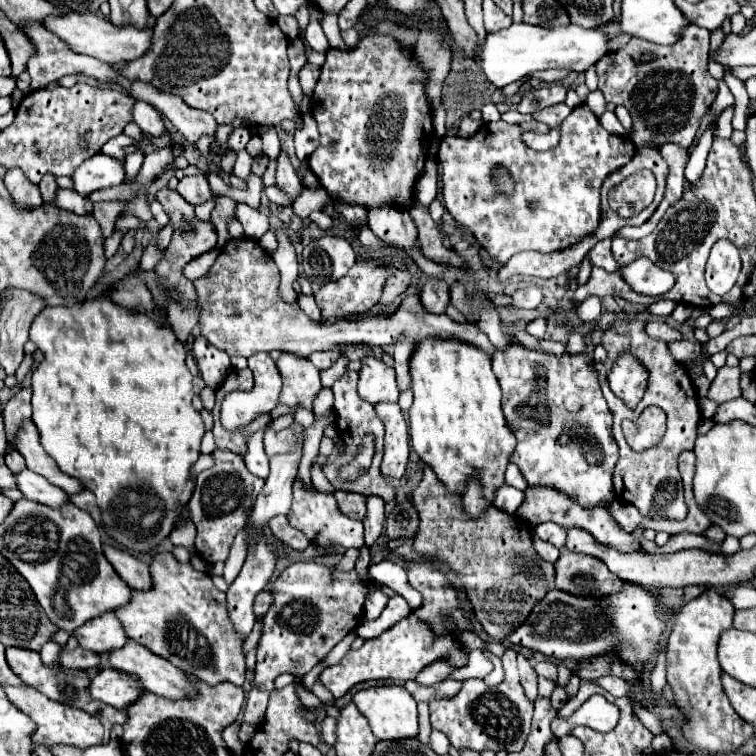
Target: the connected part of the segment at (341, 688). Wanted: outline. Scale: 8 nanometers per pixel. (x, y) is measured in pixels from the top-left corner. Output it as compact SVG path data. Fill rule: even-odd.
M405 563L409 583L423 595L423 603L419 609L411 611L409 617L395 623L391 629L387 629L377 639L365 641L365 645L357 651L349 649L345 657L333 665L323 669L321 683L335 695L335 699L341 699L351 687L363 681L373 679L393 679L393 681L409 681L415 679L421 669L435 661L447 661L451 667L465 667L467 665L467 649L461 643L461 633L473 631L469 617L463 613L457 597L457 589L447 581L441 569L429 565L429 563ZM445 619L453 621L453 627L445 625Z

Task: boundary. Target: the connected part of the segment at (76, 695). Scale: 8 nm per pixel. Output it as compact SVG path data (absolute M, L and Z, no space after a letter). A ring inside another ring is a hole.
M9 647L7 649L7 663L13 669L13 673L21 677L21 681L25 685L35 687L45 697L49 697L53 701L59 701L63 705L69 705L69 707L77 707L77 709L101 719L103 725L105 725L107 735L109 735L113 725L123 725L127 721L127 711L119 711L119 709L113 709L113 707L107 709L105 703L99 703L97 699L91 697L91 693L89 693L91 679L85 671L71 671L71 669L63 669L63 667L47 667L47 665L41 663L41 657L39 657L37 651L27 651L27 649L19 649L19 647ZM107 711L109 711L109 719L107 719Z

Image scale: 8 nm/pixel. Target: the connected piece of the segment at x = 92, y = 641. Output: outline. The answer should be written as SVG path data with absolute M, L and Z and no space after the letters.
M115 613L91 619L91 623L85 623L83 627L79 627L79 631L75 631L75 637L79 639L79 645L83 649L89 649L99 655L121 649L127 643L125 629L121 621L115 619Z

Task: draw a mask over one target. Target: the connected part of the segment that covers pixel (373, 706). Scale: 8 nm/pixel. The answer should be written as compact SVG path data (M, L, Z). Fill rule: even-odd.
M391 685L391 687L373 687L373 689L363 689L353 697L353 703L357 709L367 717L373 735L379 741L399 741L399 739L411 739L417 737L419 733L419 723L417 723L417 701L407 693L405 687L401 685Z

